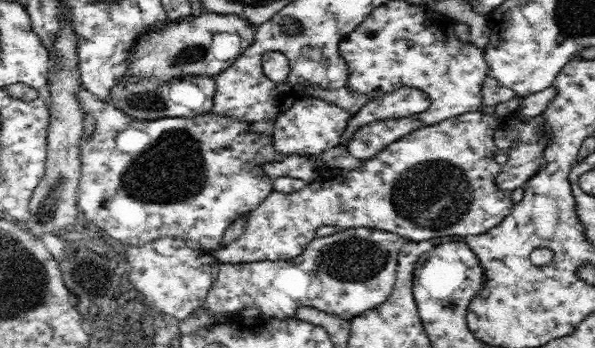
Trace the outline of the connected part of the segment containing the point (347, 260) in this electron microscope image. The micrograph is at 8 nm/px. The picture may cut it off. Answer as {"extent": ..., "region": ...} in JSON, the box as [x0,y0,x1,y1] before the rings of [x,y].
{"extent":[203,227,407,321],"region":[[[369,227],[341,229],[323,238],[315,237],[303,251],[303,254],[291,260],[277,262],[262,261],[241,264],[220,264],[217,280],[209,290],[203,304],[211,314],[222,314],[228,317],[245,307],[259,309],[268,318],[296,318],[301,306],[318,308],[339,318],[351,321],[371,308],[377,308],[393,293],[398,270],[398,254],[407,240],[393,232],[381,231]]]}

